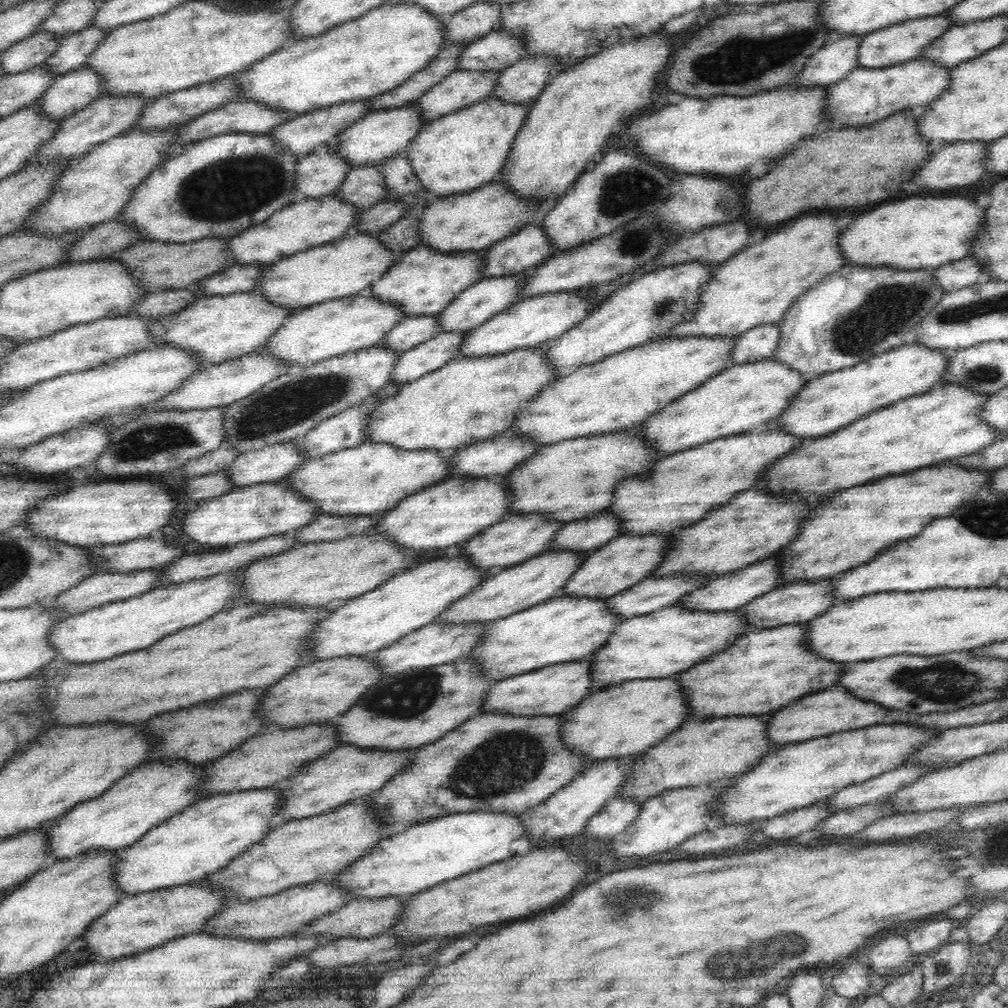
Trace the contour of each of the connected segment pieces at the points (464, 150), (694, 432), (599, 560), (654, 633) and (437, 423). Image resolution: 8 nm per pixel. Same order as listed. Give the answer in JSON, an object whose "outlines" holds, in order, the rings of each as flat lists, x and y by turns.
{"outlines":[[[488,97,482,102,470,105,462,110,441,116,420,130,418,136,410,142,408,151,403,154,408,157,416,177,420,179,422,187,435,192,439,196,454,195,455,193,469,193,495,180,512,153,514,140,528,118,529,104,510,103]],[[764,359,750,364,735,364,724,370,720,375,713,376,704,382,699,388,688,392,685,396,670,402,666,408,658,410,646,423,638,426,638,433,642,433,648,443,652,443,658,453,663,456,691,449,711,440,724,437,752,433,769,426,771,421,778,419,792,404,792,398,796,397,806,386,805,378,800,372,777,362]],[[644,533,643,535,621,535,618,538,604,544,600,548,587,554,580,568,570,576,568,584,564,586,564,594,568,597,598,597,598,599,608,599,611,596,620,594,628,590,631,586,648,579,650,574,656,570,656,566,662,564,666,558,666,552,670,550,672,544,672,533]],[[676,604,650,614,626,617,620,625,612,638,588,657,590,679,596,690,627,680,664,678,686,672,755,630,740,609,714,612]],[[544,346,520,349,500,356,458,358,419,380,402,385,396,397,380,398,378,406,372,410,364,441,388,443,408,451,425,448,446,451,485,441,509,432,517,422,518,410,560,377,553,362,549,362]]]}

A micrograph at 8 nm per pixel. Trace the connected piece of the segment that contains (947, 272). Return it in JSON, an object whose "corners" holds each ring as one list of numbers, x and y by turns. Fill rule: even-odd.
{"corners":[[970,256,932,270,932,279,946,292,989,281,988,275,984,275,980,261]]}

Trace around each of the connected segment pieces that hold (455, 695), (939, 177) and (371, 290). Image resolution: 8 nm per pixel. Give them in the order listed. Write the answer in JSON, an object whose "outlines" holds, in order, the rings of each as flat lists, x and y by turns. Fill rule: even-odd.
{"outlines":[[[472,657,383,676,380,683,372,686,336,723,338,741,340,745,354,745,364,749,416,750,418,747,436,742,460,724,480,715,484,708,484,696,495,683,496,679,480,673,480,665]],[[958,141,932,156,916,174,924,188,950,190,958,186,976,184,986,176,988,143,986,141]],[[417,246,404,252,398,262,364,292,380,301,400,305,406,316,436,315,466,288,484,279,484,251,445,252,426,246]]]}

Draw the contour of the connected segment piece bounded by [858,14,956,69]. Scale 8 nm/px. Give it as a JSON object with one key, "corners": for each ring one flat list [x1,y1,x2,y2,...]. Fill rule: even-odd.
{"corners":[[943,14,910,20,868,33,862,37,862,42,860,42,858,66,866,67,867,69,886,68,918,59,918,56,920,56,934,40,938,40,944,32,948,32,948,30,955,25,956,24,952,23,951,20]]}

